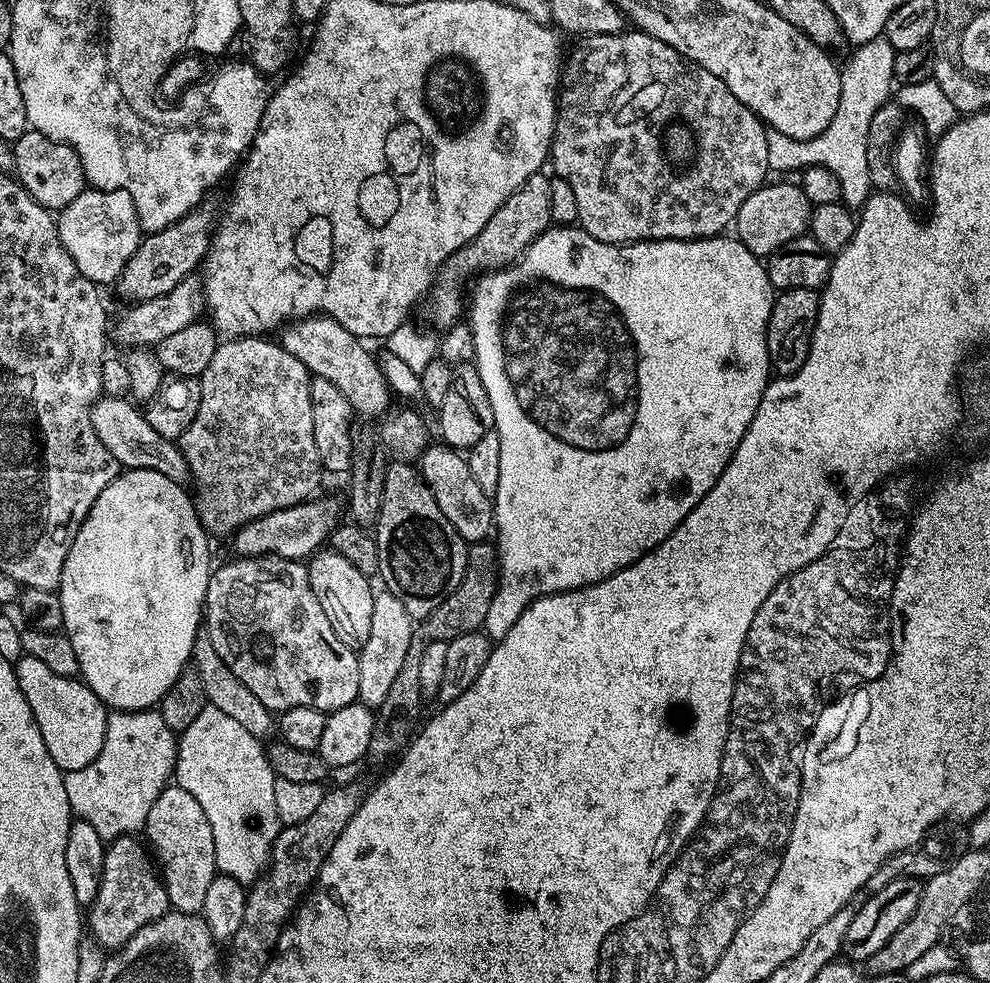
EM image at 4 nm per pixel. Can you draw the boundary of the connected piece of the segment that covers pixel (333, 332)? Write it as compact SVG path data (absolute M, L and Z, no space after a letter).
M317 314L293 320L279 333L278 343L294 354L294 358L298 358L298 362L302 362L302 366L306 366L313 377L321 376L326 378L326 382L334 382L334 386L342 390L342 398L346 398L353 413L359 417L380 418L389 411L394 396L380 368L379 359L360 345L363 344L361 337L350 334L350 330L346 330L346 326L334 318Z

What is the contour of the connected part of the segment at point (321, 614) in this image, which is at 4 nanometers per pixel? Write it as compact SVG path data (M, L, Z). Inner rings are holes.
M246 556L232 558L229 564L224 564L221 568L220 565L213 567L204 599L202 624L210 642L214 642L214 650L218 650L218 658L222 658L222 662L226 662L230 670L234 670L238 682L243 682L250 690L250 694L254 694L254 698L258 698L258 702L262 702L262 706L266 706L269 712L279 714L294 706L310 706L314 710L327 714L347 704L357 703L358 655L353 648L346 646L346 642L342 642L342 638L338 638L338 634L334 634L334 626L330 626L330 618L326 618L326 610L322 610L318 598L314 598L314 590L310 590L308 570L301 561L279 560L276 556Z

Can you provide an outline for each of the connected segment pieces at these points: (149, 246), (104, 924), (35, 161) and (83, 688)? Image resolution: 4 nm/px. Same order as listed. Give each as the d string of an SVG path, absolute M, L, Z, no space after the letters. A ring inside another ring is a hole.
M203 202L187 212L176 224L147 233L141 239L138 250L130 254L130 262L126 262L122 274L116 280L115 291L120 291L128 302L139 302L158 298L158 294L174 290L174 286L178 286L182 278L193 275L203 265L217 223L218 208L210 202Z
M135 835L120 836L111 841L104 850L102 878L98 886L98 894L92 904L86 908L86 928L94 939L105 950L123 948L124 944L142 926L165 916L170 910L168 895L164 889L164 881L143 843L136 841Z
M29 130L22 134L22 138L14 141L11 150L15 179L20 181L30 194L30 198L43 208L49 210L65 208L70 206L70 202L74 202L74 198L78 198L78 194L86 191L82 162L68 144L46 138L46 134L41 132Z
M21 655L15 661L16 677L18 678L18 690L22 690L22 698L30 705L30 714L34 714L34 722L38 722L38 731L42 733L42 742L46 742L46 750L50 750L50 758L60 768L61 772L73 772L82 770L82 766L90 766L94 758L98 758L98 750L102 750L102 742L106 738L106 722L110 711L108 705L90 690L90 686L83 679L75 676L63 676L54 674L38 658Z

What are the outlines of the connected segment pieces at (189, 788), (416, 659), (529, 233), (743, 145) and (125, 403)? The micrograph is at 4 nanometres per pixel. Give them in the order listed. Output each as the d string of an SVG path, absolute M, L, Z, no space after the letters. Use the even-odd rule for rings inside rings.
M205 704L202 714L198 714L198 718L194 718L194 722L190 722L190 726L179 733L175 783L196 799L210 821L210 831L214 834L217 873L234 878L240 885L255 884L263 876L268 860L272 857L272 847L282 827L278 818L278 806L274 806L274 786L277 779L276 772L268 761L265 745L254 734L250 734L250 730L245 730L235 718L229 718L223 710L218 710L218 706Z
M495 543L468 544L466 570L462 574L462 582L458 582L458 586L454 586L451 594L430 615L423 617L413 627L410 646L406 649L406 659L402 661L402 666L398 670L398 675L394 677L382 706L375 709L376 729L368 747L368 756L371 759L386 760L390 756L397 757L408 747L417 729L416 719L420 716L420 700L422 701L418 665L422 662L422 654L426 650L429 639L451 638L483 629L486 610L490 610L490 602L494 598L499 582L500 554L496 550Z
M539 171L498 210L494 210L494 218L482 226L482 230L466 246L462 246L446 262L436 274L436 282L430 289L430 301L432 300L432 320L440 327L440 330L453 328L461 319L460 315L466 312L466 288L464 292L464 283L468 279L471 281L477 274L483 274L489 270L499 270L506 264L511 264L513 260L518 259L522 253L534 242L534 238L541 236L544 231L552 224L552 215L550 214L550 186L552 180L544 177L545 173Z
M625 30L615 32L614 34L598 34L597 36L585 36L575 41L576 49L572 53L567 53L566 59L562 64L560 74L560 91L558 93L558 103L556 106L556 129L552 135L552 151L550 153L550 168L556 171L555 175L559 179L564 180L570 186L570 190L574 190L574 199L578 201L578 214L576 215L579 227L589 232L594 238L598 238L607 244L636 244L639 240L703 240L706 236L719 236L725 231L724 228L733 223L738 214L738 210L742 206L742 202L746 202L746 198L750 198L750 194L754 194L754 190L764 187L770 176L770 169L767 164L767 134L769 129L764 121L752 113L749 108L742 106L742 102L738 102L738 98L734 98L734 94L730 94L730 86L726 86L726 82L722 82L722 78L718 78L714 74L710 74L710 70L706 70L702 66L698 66L694 62L690 62L682 54L678 54L678 50L674 50L670 46L666 46L666 42L658 42L658 38L654 38L650 34L639 30Z
M101 395L100 399L93 403L92 421L94 434L98 434L102 446L106 446L110 454L114 454L121 469L158 470L158 474L166 474L166 478L170 478L176 484L189 483L188 463L179 443L162 438L162 434L158 434L158 430L150 426L143 411L131 399L123 396Z

